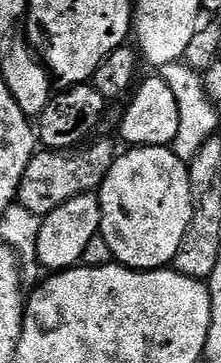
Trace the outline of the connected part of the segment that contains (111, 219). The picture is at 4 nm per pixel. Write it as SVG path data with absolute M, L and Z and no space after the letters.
M134 147L125 150L114 161L110 173L100 186L100 233L110 245L110 253L117 264L134 271L159 271L167 268L186 237L186 229L192 220L192 194L188 163L180 160L171 147Z

